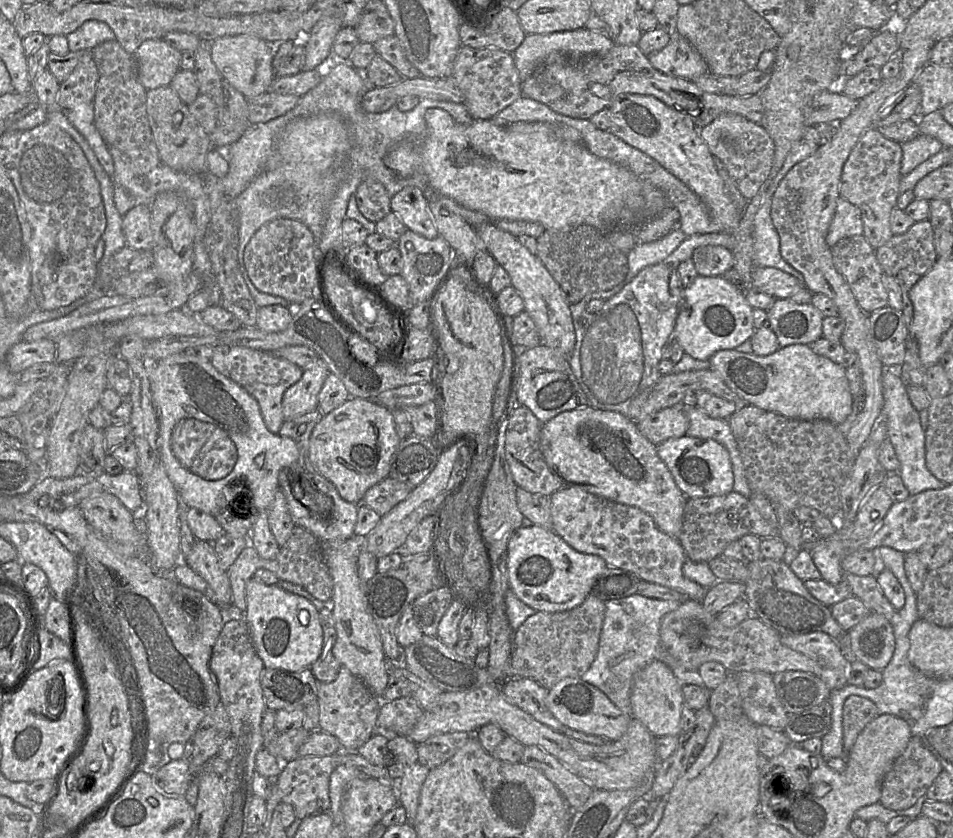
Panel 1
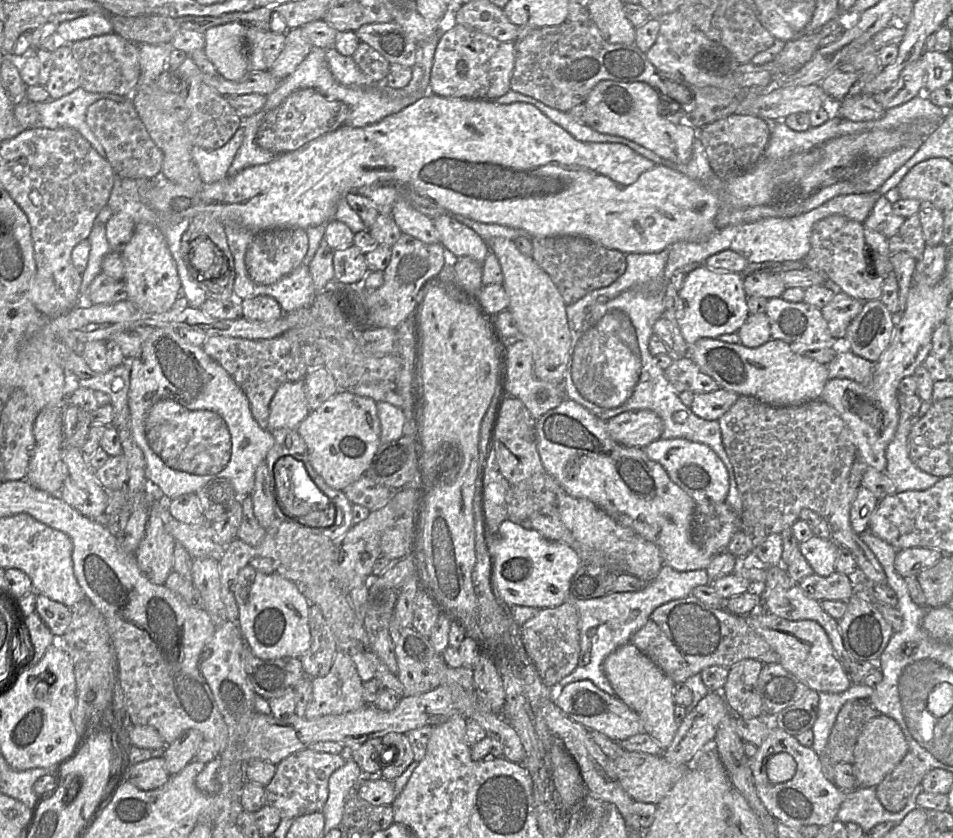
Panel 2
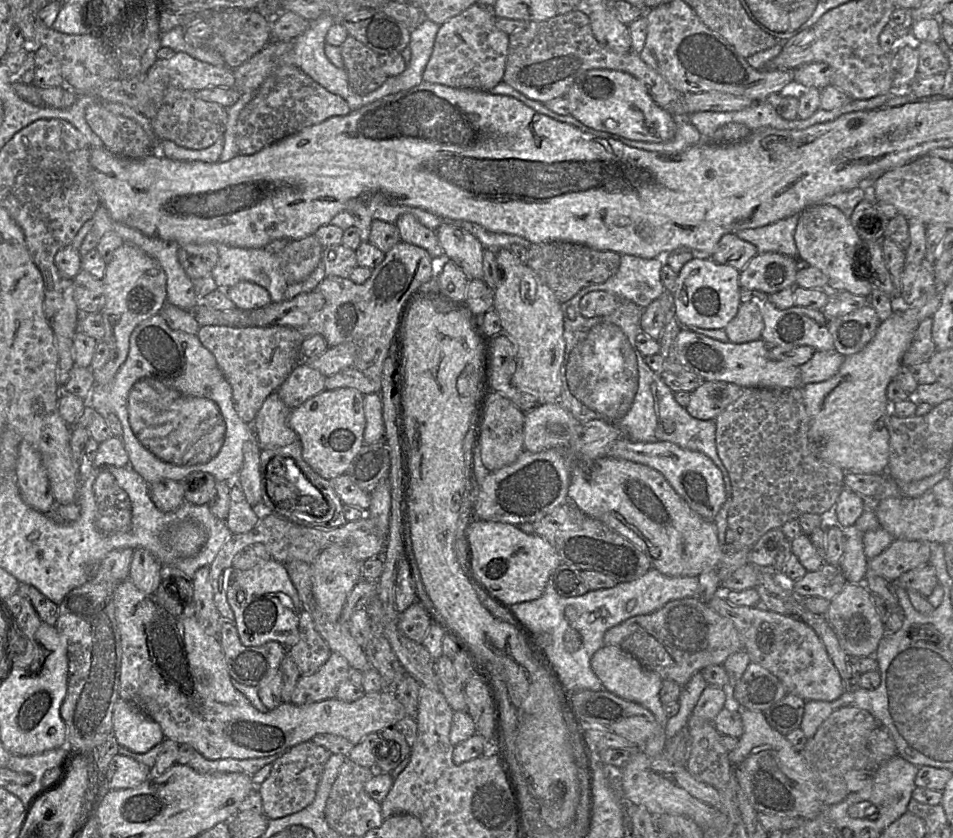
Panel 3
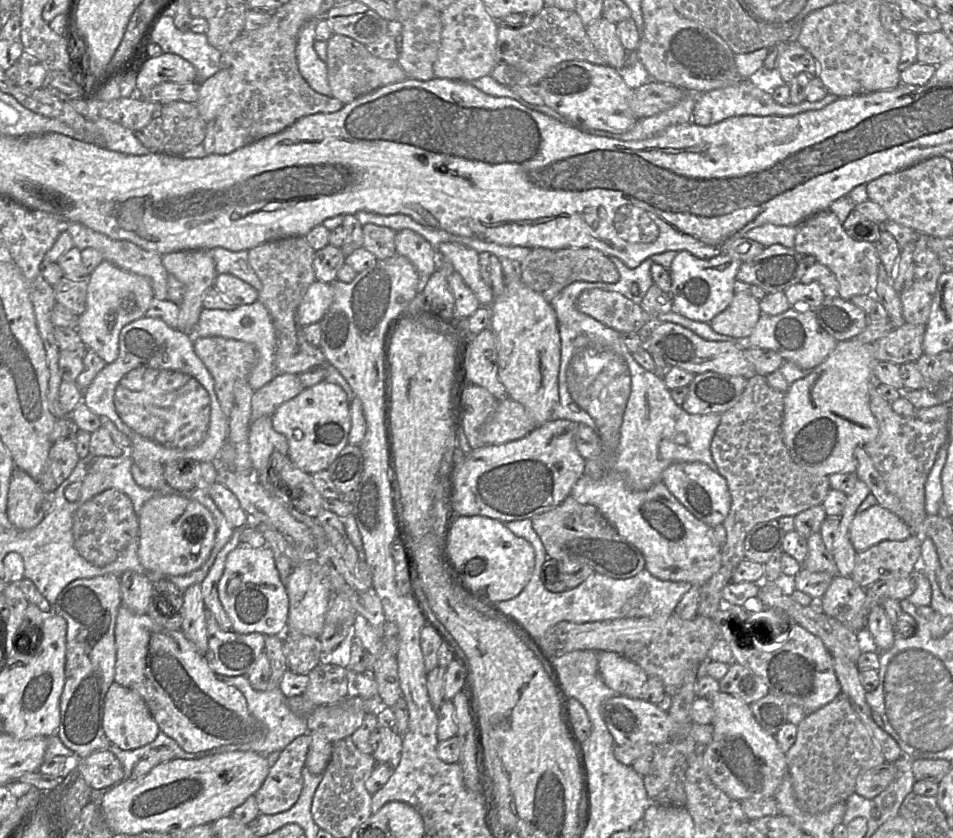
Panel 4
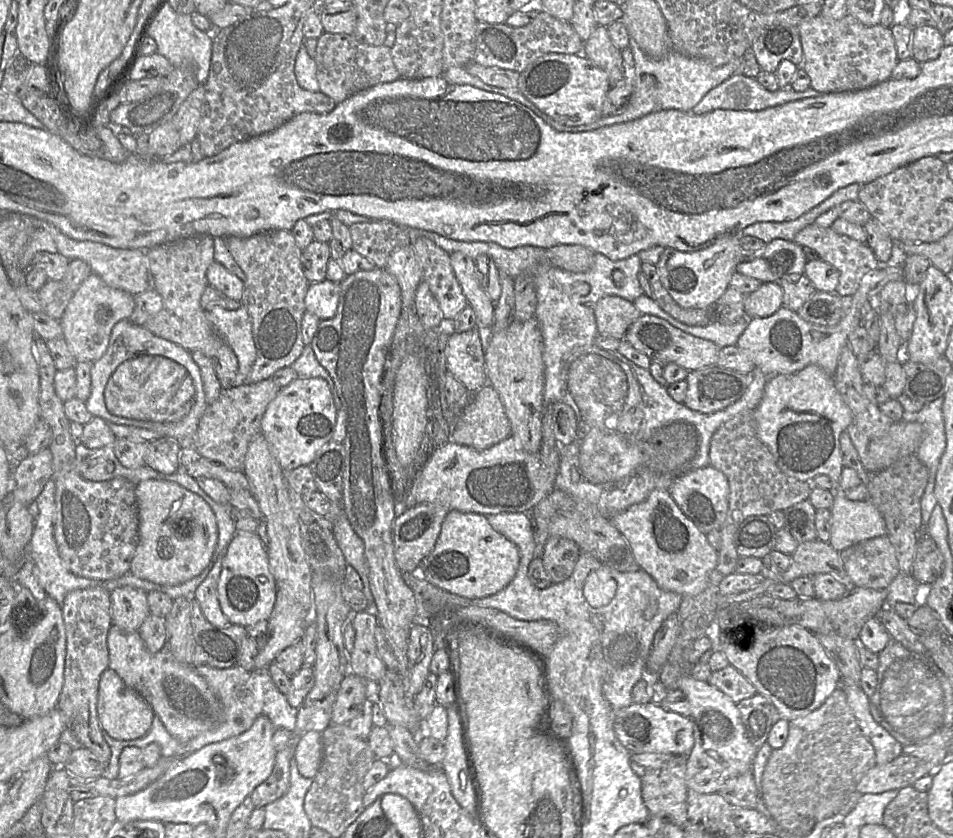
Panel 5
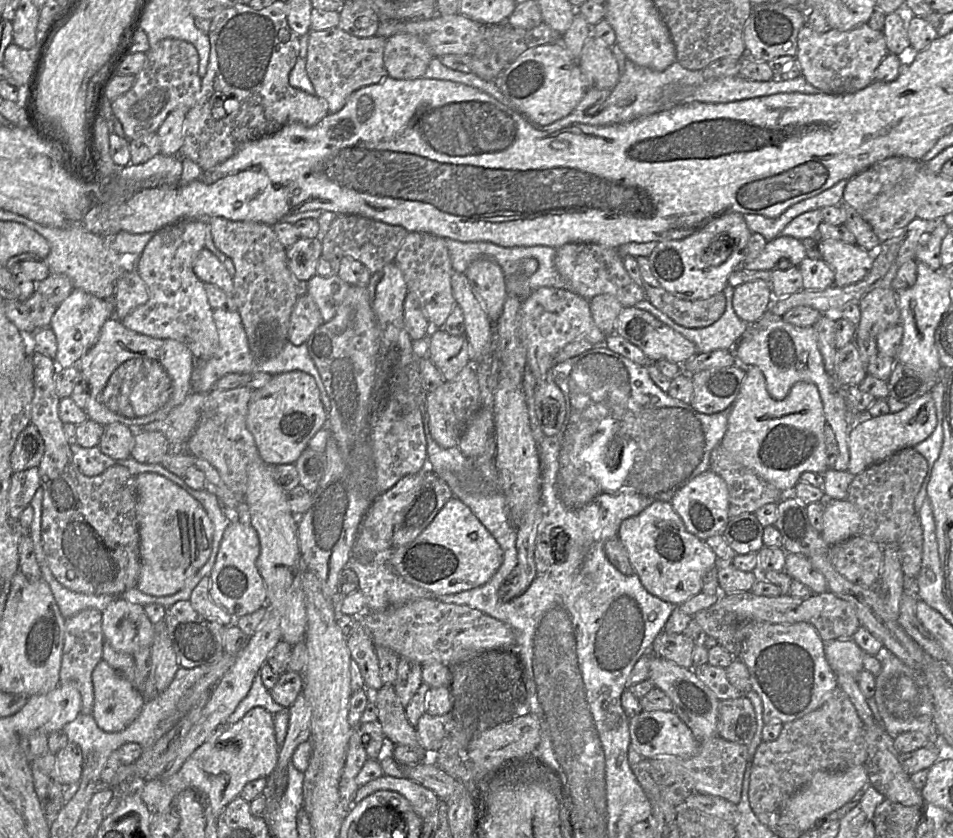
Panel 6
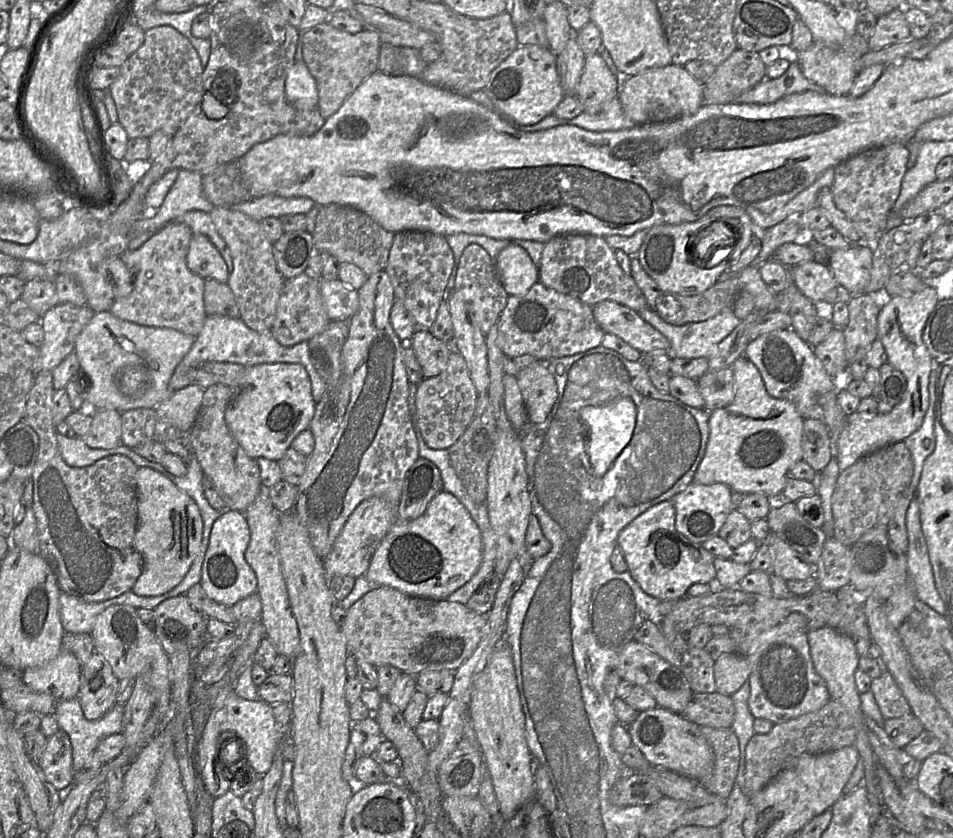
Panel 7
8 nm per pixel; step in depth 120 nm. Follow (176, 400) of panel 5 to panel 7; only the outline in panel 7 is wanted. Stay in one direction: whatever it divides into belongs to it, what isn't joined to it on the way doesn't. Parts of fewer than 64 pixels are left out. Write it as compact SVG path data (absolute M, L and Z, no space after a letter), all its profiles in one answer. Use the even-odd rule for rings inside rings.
M110 311L95 312L75 342L80 369L88 374L91 380L86 404L95 410L112 409L121 413L136 408L155 409L170 396L169 381L194 340L194 336L172 328L135 324L117 318Z

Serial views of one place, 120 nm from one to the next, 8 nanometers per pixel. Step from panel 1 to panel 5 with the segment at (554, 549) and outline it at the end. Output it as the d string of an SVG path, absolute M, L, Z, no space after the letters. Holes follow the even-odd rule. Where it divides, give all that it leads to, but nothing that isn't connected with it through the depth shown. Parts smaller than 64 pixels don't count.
M449 510L431 553L426 556L418 574L432 585L468 599L484 598L504 589L515 577L520 564L520 552L515 544L495 531L485 515Z

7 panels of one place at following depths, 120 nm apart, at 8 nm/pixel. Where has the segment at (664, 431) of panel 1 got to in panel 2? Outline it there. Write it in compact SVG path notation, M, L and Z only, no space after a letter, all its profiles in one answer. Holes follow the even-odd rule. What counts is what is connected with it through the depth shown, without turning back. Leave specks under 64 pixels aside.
M650 410L624 412L606 420L609 435L627 447L644 448L661 438L663 422Z

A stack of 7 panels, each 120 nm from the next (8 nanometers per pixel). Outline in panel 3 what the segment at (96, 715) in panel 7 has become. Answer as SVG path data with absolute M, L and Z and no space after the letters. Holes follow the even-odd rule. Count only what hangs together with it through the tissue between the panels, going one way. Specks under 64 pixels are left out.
M120 697L113 707L112 733L119 746L138 754L148 752L165 739L157 722Z

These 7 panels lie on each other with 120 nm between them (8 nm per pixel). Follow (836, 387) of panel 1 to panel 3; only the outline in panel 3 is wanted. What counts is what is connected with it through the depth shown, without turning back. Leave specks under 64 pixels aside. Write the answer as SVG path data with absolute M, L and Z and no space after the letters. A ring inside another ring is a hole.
M683 327L675 340L677 362L702 377L705 381L724 381L742 388L802 387L799 366L770 359L768 356L769 349L770 346L762 339L740 344L724 343Z

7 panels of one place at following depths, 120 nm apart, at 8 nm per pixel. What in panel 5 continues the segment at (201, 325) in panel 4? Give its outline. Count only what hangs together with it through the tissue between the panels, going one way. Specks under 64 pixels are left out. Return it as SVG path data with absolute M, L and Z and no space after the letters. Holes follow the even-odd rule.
M241 305L237 310L227 310L222 307L205 310L209 322L237 358L238 372L235 386L247 384L246 379L256 359L252 322L247 309Z

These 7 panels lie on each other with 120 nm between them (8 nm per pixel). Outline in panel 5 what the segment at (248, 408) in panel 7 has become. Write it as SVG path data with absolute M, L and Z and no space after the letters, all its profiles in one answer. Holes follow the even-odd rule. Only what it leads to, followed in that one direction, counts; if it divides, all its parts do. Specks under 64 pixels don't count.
M319 377L297 378L280 388L261 420L261 433L273 449L283 470L309 465L318 451L331 441L337 409L328 383Z

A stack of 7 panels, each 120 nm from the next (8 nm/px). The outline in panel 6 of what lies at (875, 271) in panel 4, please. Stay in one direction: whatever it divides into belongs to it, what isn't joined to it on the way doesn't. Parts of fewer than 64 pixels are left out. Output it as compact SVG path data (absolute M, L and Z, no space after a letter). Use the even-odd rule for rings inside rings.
M819 239L822 259L834 272L834 284L845 287L862 280L871 270L874 253L856 244L834 239Z

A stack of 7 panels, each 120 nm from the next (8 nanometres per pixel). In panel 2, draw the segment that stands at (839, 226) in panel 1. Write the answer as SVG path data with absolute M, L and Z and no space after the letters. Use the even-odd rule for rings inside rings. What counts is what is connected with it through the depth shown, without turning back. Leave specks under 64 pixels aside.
M879 191L876 193L862 192L839 194L823 202L820 206L815 208L817 214L820 215L818 215L810 226L808 234L809 247L811 247L810 237L812 229L819 220L831 215L840 215L863 223L879 195Z

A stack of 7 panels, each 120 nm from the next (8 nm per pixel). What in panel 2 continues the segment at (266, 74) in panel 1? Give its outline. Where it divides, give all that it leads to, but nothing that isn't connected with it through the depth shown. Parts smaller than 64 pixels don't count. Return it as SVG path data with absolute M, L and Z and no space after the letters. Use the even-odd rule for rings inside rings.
M233 22L204 32L204 53L218 74L227 80L239 81L250 72L246 33L247 27Z

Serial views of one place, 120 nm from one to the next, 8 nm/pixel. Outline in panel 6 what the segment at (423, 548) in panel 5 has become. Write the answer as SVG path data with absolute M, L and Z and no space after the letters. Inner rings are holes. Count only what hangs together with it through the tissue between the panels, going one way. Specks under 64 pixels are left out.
M425 468L425 477L413 500L396 516L392 549L412 542L453 497L446 482Z

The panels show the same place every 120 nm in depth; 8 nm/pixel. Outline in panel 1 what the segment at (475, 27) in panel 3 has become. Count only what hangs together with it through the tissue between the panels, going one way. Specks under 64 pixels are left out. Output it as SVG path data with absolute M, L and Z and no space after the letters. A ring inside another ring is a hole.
M461 45L449 79L463 93L463 104L474 120L493 120L499 112L522 96L513 54L499 49L476 49Z

